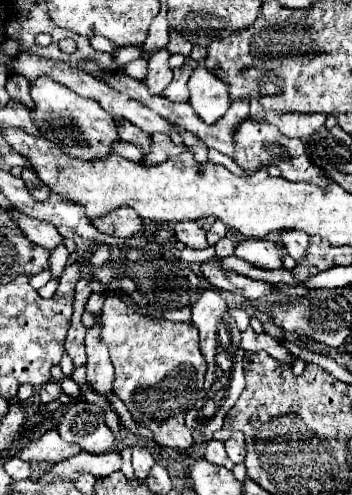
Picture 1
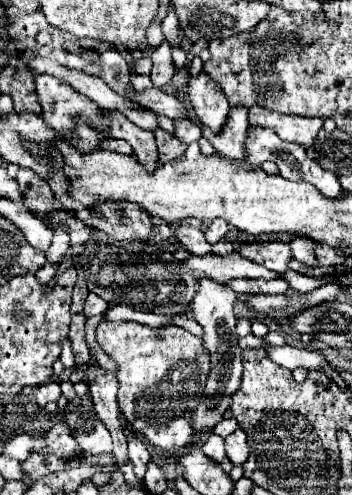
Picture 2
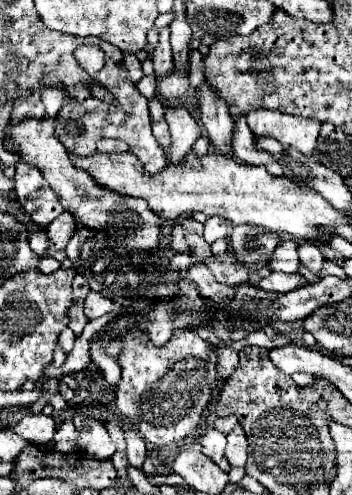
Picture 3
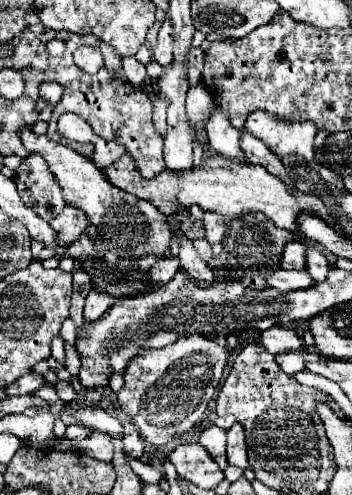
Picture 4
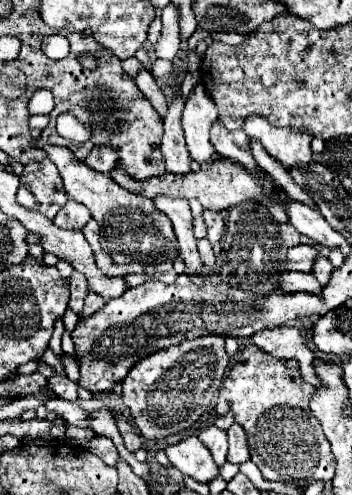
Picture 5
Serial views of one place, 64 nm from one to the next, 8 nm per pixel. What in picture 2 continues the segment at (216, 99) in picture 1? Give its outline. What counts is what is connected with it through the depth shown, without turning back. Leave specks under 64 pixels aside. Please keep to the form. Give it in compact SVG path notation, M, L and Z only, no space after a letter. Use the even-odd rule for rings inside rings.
M202 72L200 76L190 78L188 98L202 124L212 128L214 132L218 132L224 126L230 104L226 100L220 84L216 84L212 78L208 78Z

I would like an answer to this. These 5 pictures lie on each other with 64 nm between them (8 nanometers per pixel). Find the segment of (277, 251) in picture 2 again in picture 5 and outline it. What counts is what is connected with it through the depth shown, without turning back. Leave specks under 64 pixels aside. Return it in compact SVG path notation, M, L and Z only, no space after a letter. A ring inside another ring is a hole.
M296 244L288 250L286 268L296 270L296 272L312 272L312 264L314 264L316 254L318 254L318 248L314 248L314 246Z

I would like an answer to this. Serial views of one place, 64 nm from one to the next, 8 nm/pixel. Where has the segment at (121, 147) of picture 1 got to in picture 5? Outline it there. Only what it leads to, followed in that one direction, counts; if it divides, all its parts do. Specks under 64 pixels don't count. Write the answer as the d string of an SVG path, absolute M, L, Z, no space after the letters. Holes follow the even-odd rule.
M98 144L90 154L88 158L84 160L90 168L98 170L98 172L110 172L114 166L116 166L116 160L120 160L118 152L108 146L108 144Z

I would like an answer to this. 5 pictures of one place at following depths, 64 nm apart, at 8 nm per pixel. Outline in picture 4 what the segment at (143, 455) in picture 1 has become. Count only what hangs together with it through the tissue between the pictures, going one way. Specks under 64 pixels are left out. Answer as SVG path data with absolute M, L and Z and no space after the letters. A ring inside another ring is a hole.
M124 422L124 450L130 458L140 458L144 454L144 442L140 438L140 434L136 432L136 428L130 424L130 422Z

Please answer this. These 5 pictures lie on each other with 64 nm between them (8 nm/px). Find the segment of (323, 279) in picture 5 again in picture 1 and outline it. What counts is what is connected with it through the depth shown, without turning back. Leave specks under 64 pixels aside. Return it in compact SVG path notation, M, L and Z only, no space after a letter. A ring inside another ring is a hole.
M282 232L282 244L294 260L300 260L308 248L306 232Z

